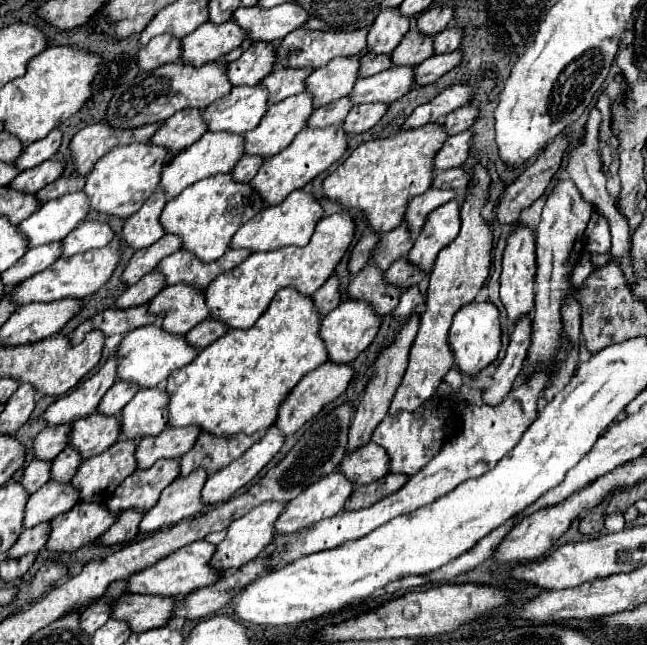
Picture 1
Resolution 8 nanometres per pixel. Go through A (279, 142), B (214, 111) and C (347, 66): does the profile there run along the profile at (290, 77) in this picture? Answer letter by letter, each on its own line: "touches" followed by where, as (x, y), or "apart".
A: touches (286, 98)
B: touches (267, 93)
C: touches (305, 79)

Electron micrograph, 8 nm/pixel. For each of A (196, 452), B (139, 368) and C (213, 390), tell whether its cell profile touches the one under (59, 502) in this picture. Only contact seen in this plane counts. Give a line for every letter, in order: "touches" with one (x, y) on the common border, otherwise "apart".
A: apart
B: apart
C: apart

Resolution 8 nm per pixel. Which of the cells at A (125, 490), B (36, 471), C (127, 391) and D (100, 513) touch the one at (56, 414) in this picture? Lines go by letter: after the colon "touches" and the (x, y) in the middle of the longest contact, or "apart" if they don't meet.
A: apart
B: apart
C: touches (104, 394)
D: apart

